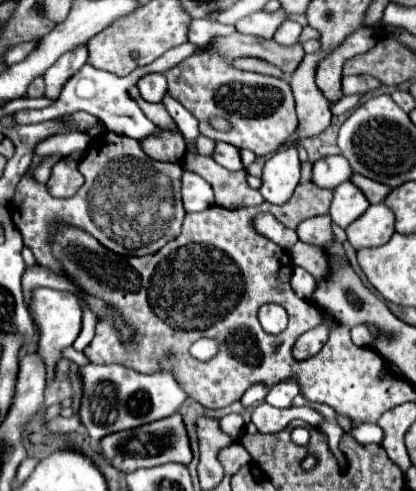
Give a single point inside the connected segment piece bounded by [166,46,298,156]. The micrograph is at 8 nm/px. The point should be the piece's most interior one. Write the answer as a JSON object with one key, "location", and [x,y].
{"location":[261,110]}

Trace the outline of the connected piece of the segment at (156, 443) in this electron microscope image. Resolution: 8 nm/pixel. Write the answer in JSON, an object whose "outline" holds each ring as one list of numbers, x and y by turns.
{"outline":[[172,414,168,418,144,424,144,426,134,428,134,430,108,434,100,440,100,450,102,450,102,456,106,460,110,460,110,464,124,474,134,472,138,468,152,468,158,464,166,464,166,462,188,464,192,460,188,434,186,434,186,428,182,424,180,414]]}

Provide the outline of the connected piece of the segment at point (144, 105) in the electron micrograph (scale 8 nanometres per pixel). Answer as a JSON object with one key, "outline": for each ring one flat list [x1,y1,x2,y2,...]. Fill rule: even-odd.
{"outline":[[130,88,130,96,138,102,138,106,142,108,142,112,160,128,166,128,166,130,176,130,176,126,172,124,172,118,168,116,166,108,160,108,160,104,148,104,146,100,140,98,138,94,138,88]]}

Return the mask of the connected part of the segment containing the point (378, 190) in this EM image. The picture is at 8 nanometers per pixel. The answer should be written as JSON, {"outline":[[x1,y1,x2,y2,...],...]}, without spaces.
{"outline":[[354,174,350,180,364,192,364,196,370,204,380,204,384,200,384,196,390,192,388,186,376,182,376,180,368,180,366,176,360,176,360,174]]}

